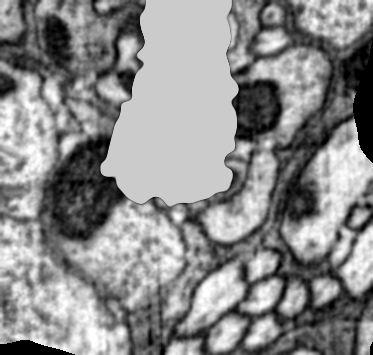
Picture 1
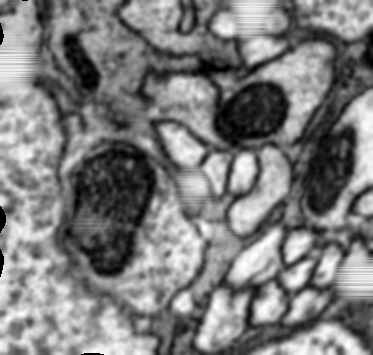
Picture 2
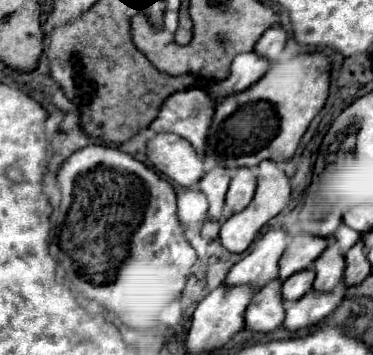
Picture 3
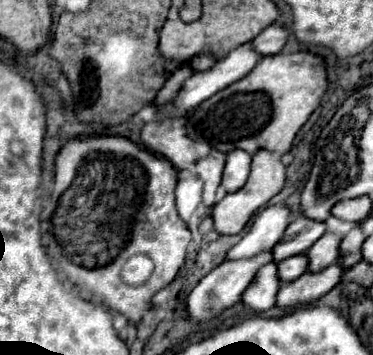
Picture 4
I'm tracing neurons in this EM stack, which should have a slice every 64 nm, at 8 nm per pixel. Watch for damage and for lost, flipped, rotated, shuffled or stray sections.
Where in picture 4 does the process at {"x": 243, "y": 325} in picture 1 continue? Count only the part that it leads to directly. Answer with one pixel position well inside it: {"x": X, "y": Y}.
{"x": 261, "y": 295}

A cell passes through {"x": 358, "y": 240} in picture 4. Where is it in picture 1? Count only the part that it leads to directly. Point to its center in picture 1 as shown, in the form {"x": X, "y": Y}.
{"x": 325, "y": 289}

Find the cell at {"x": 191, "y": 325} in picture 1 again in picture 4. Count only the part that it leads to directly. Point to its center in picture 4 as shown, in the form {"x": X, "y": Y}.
{"x": 271, "y": 223}

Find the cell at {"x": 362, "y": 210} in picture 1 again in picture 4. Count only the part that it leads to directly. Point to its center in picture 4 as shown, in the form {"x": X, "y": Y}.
{"x": 356, "y": 210}

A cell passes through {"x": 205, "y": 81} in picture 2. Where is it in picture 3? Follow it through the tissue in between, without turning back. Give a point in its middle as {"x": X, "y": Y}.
{"x": 189, "y": 114}

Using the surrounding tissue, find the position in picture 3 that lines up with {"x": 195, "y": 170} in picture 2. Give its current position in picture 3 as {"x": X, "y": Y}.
{"x": 192, "y": 184}

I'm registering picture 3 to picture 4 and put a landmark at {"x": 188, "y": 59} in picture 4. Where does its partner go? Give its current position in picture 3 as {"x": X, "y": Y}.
{"x": 183, "y": 79}

